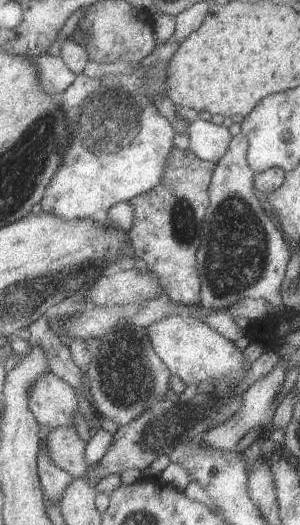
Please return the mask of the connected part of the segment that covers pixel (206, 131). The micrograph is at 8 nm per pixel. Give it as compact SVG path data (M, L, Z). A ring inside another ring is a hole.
M207 116L189 122L187 134L189 148L206 162L218 162L226 154L232 140L226 126L213 123Z

